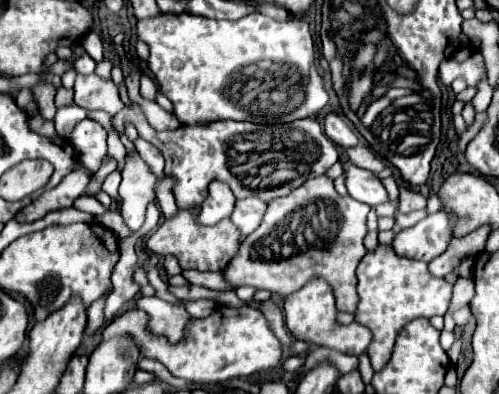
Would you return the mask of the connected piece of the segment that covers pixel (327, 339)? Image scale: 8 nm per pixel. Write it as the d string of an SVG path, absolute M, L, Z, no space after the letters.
M322 279L308 281L300 291L286 297L286 301L284 301L284 321L286 321L286 327L288 327L288 331L292 333L294 339L314 343L314 345L320 345L320 347L328 347L328 349L336 349L336 351L346 353L346 355L356 355L358 357L362 351L368 349L368 345L372 341L372 333L356 321L349 326L338 324L332 289Z

